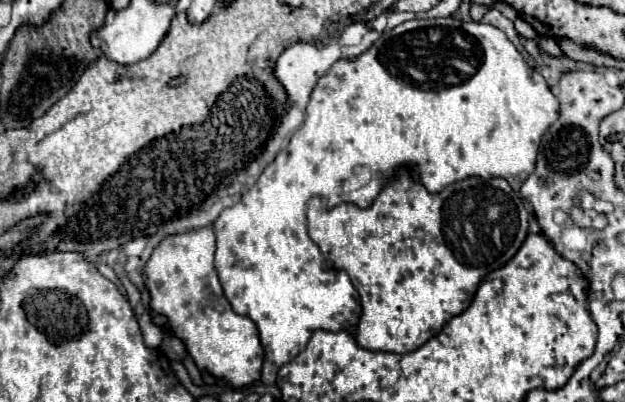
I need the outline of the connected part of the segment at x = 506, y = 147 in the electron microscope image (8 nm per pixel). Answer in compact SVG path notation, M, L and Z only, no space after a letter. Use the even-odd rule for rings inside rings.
M443 17L443 19L413 19L413 21L405 21L401 25L397 25L391 31L385 31L365 53L361 53L355 59L339 59L331 71L321 77L321 81L317 83L317 87L313 89L311 101L307 105L305 111L305 121L301 125L301 129L291 137L291 143L275 157L275 161L261 173L259 181L247 189L247 193L243 193L243 197L239 199L237 205L227 207L215 221L215 235L217 235L217 251L215 251L215 271L219 275L219 281L223 285L225 297L229 299L229 303L233 305L233 311L249 317L255 321L257 329L259 329L259 337L261 337L261 345L265 351L265 361L263 361L263 373L261 373L261 381L265 385L275 383L277 371L281 365L293 361L293 357L297 357L297 353L301 349L305 349L309 337L317 331L317 329L325 329L325 331L351 331L361 315L361 303L359 303L359 293L353 287L353 283L349 281L349 277L345 273L325 273L323 269L323 255L319 251L315 251L315 243L309 239L307 235L307 201L311 197L323 197L325 203L329 207L339 205L341 201L353 201L355 205L371 205L373 197L377 197L377 193L381 191L381 187L385 185L385 181L393 175L393 171L399 165L409 165L415 167L415 173L421 177L421 183L431 191L437 193L441 191L445 185L451 185L453 181L461 181L465 177L503 177L515 191L521 189L521 185L525 183L525 179L533 173L535 169L535 159L539 153L539 143L543 133L557 121L559 117L559 101L555 99L555 95L551 93L551 89L547 87L545 79L533 69L529 67L521 53L515 49L515 45L507 39L507 35L487 23L477 23L477 21L461 21L455 17ZM355 167L369 167L373 173L373 179L369 185L353 191L353 193L343 193L341 185L345 179L349 179L353 175Z

